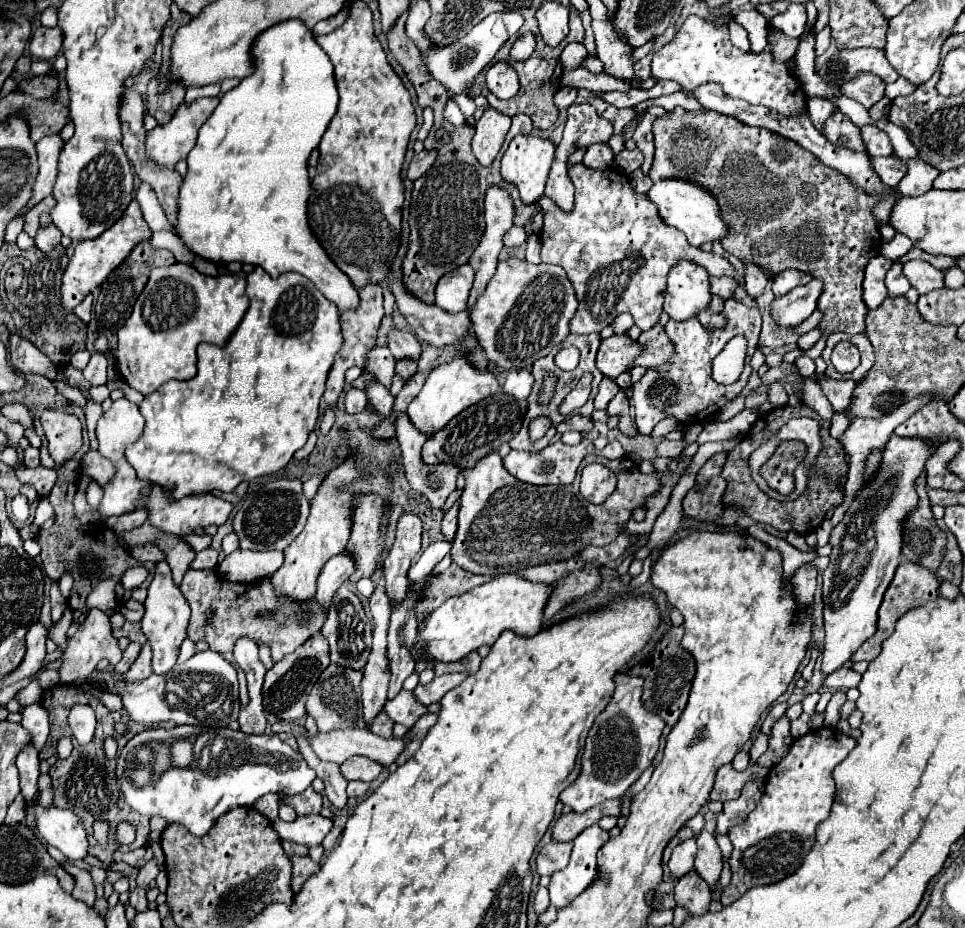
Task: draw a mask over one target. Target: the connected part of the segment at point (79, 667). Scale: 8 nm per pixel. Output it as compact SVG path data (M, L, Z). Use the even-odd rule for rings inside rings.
M93 608L87 612L87 618L83 620L83 624L79 626L79 630L69 638L67 642L67 650L63 652L63 666L61 666L61 682L63 684L71 684L73 680L77 678L87 678L99 660L107 658L111 665L115 666L121 660L123 652L119 648L119 642L117 638L113 636L113 628L111 628L111 622L109 622L109 616L99 610L99 608Z

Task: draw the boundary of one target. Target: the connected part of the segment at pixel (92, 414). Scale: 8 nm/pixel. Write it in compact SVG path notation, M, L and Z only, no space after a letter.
M83 392L85 394L85 398L87 398L87 410L85 410L85 418L87 418L87 434L90 441L90 447L93 450L98 449L98 440L96 438L96 426L97 420L101 418L101 406L99 404L93 404L91 400L89 400L89 396L87 396L87 392Z

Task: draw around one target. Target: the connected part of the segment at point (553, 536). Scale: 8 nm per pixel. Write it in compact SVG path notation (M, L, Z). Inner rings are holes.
M497 452L481 458L475 468L465 470L465 490L459 500L459 528L455 534L455 540L451 544L451 558L461 568L473 574L509 574L517 570L525 570L529 566L549 564L549 562L561 562L571 556L575 556L579 550L587 546L607 546L615 540L615 534L625 530L631 510L635 506L643 506L643 500L659 490L659 482L655 476L645 476L639 472L639 466L629 458L609 460L605 462L611 470L615 468L617 488L615 492L603 502L603 504L589 504L581 492L579 492L579 478L569 486L533 486L525 484L517 478L513 478L501 462L501 456Z

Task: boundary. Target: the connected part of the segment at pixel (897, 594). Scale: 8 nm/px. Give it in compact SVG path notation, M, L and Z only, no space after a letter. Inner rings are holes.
M901 562L895 576L893 576L893 582L889 584L885 596L883 596L883 604L879 608L879 624L877 624L877 632L869 638L869 642L865 642L855 654L853 654L853 662L859 662L859 660L865 660L865 662L871 662L877 658L877 654L881 652L881 642L893 632L893 626L895 622L913 606L919 606L919 604L925 604L929 600L933 600L937 596L937 588L939 588L939 580L937 576L923 568L923 566L917 566L913 562Z

